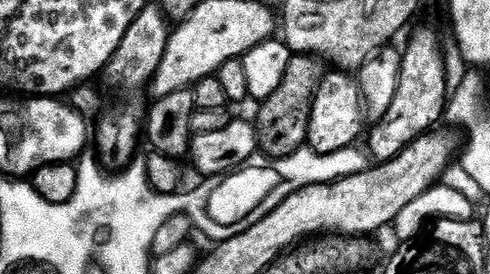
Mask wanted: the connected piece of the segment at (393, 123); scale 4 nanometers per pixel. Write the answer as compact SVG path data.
M420 28L412 36L408 48L403 49L404 65L400 75L398 94L384 115L375 125L376 129L366 136L367 149L379 160L393 160L402 150L406 150L420 136L437 127L445 119L446 105L450 99L448 86L448 56L440 45L440 36L432 28Z

